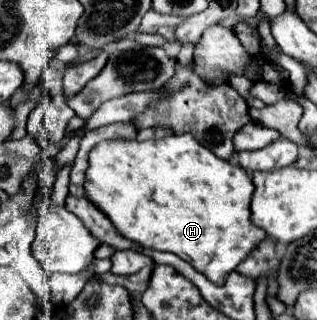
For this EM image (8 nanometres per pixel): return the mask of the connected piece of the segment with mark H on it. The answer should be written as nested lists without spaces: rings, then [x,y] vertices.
[[[191,133],[149,141],[105,139],[89,151],[83,187],[85,199],[89,199],[123,237],[143,247],[175,253],[215,283],[223,283],[227,273],[265,237],[265,233],[249,221],[249,201],[253,195],[251,177],[239,165],[213,157]]]

